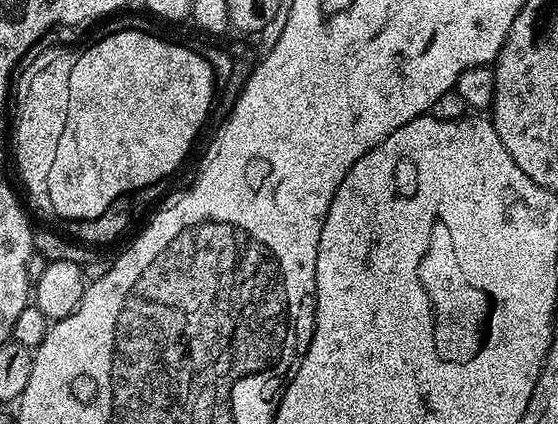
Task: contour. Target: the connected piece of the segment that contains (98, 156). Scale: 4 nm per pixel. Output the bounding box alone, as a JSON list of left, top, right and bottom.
[49,29,214,223]

